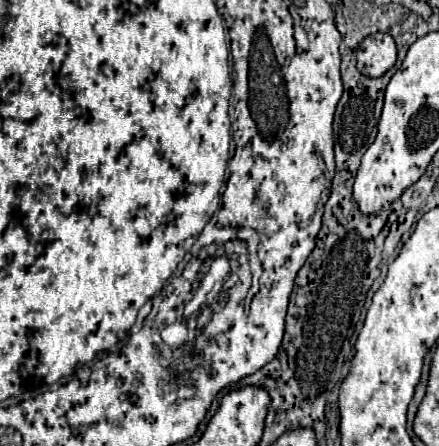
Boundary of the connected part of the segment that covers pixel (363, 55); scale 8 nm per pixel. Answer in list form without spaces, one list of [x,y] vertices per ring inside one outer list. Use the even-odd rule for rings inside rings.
[[[372,33],[358,47],[358,71],[368,77],[382,77],[396,63],[396,43],[388,33]]]

